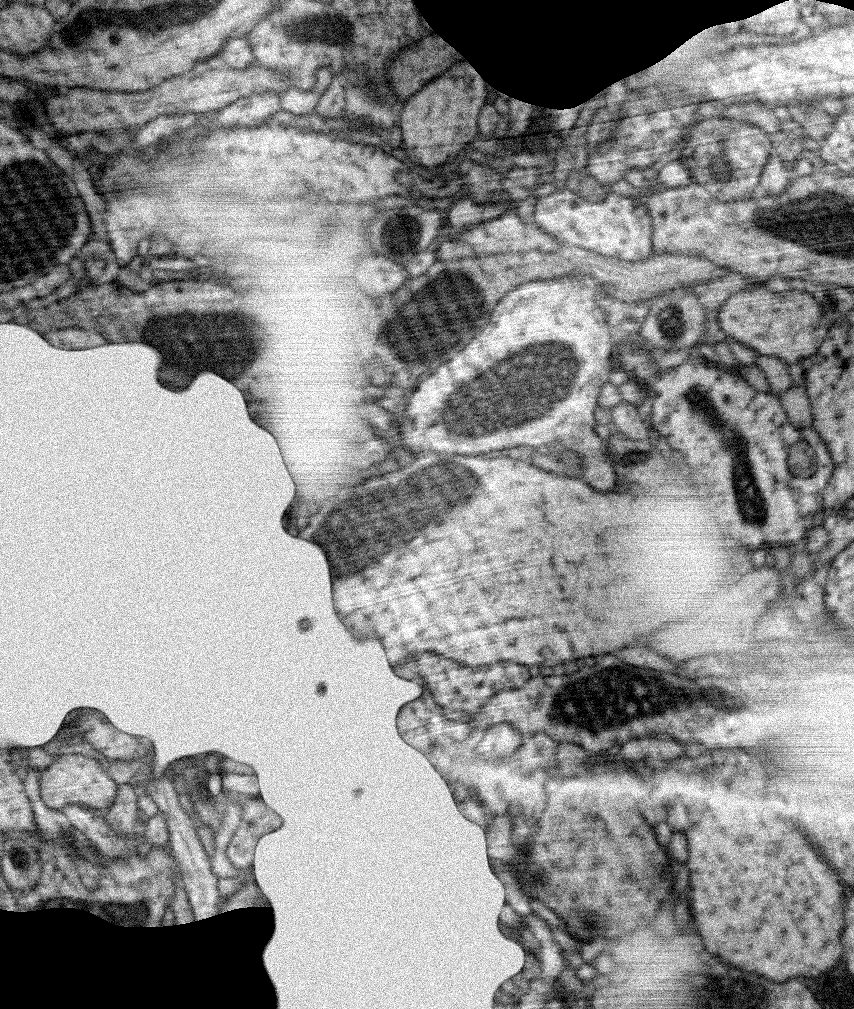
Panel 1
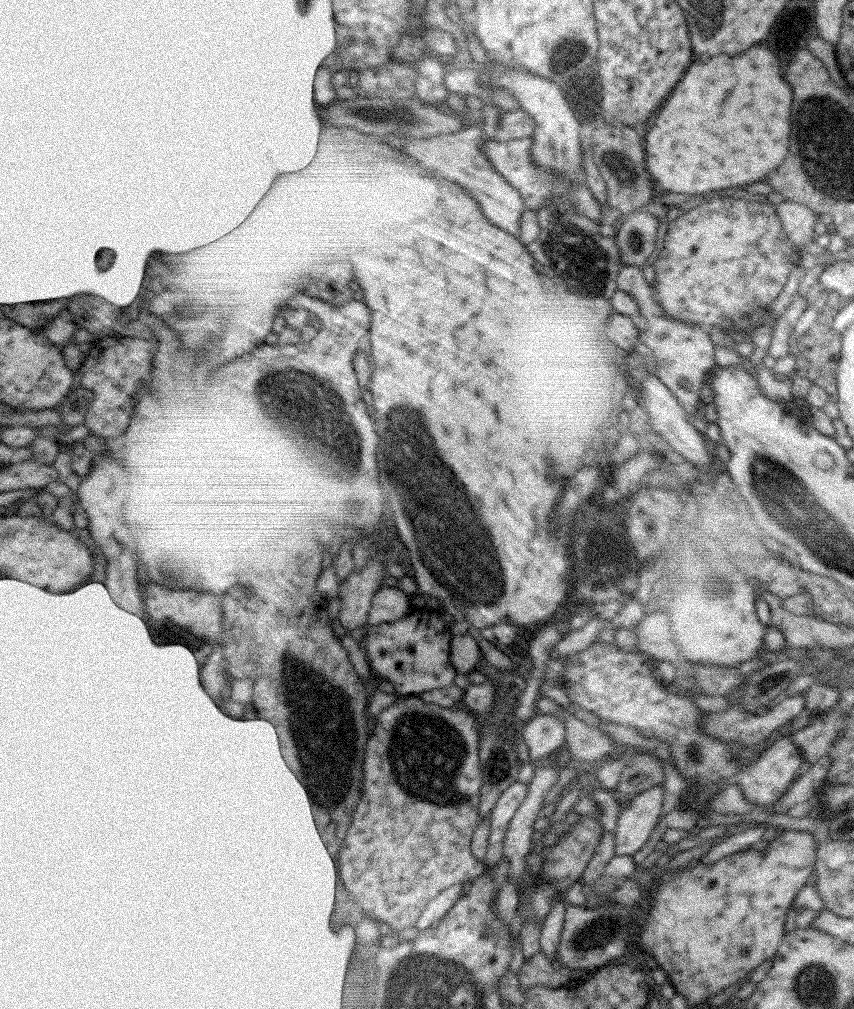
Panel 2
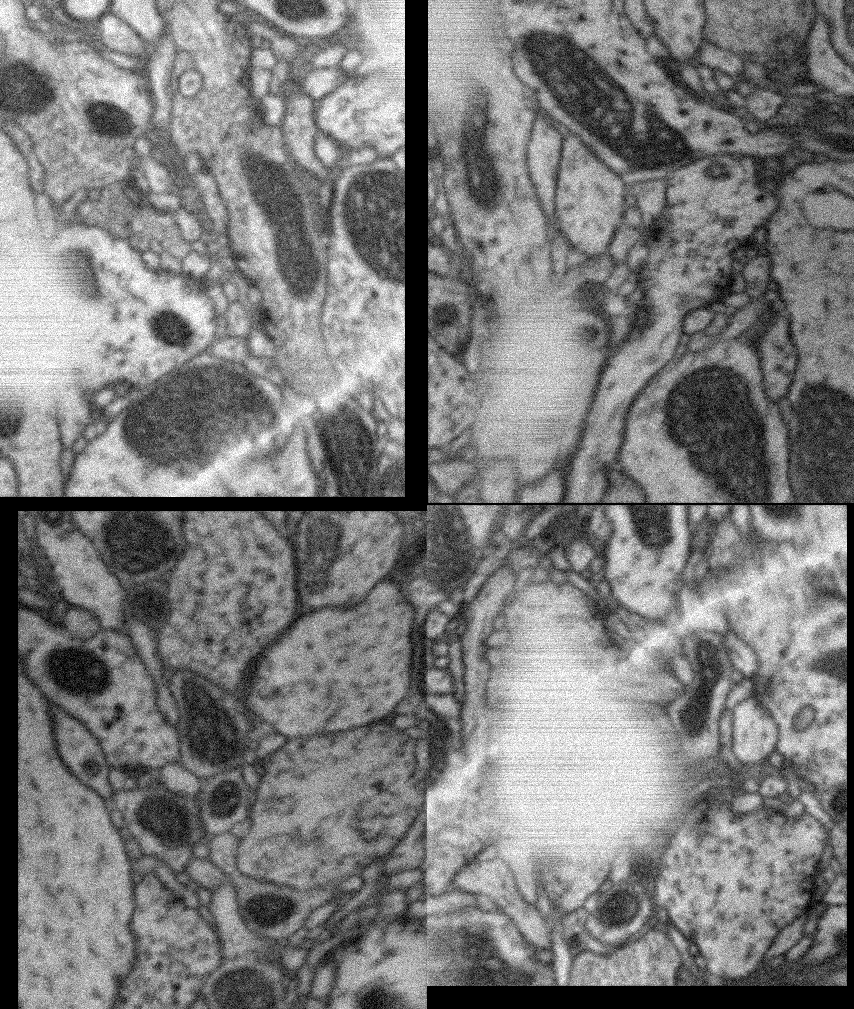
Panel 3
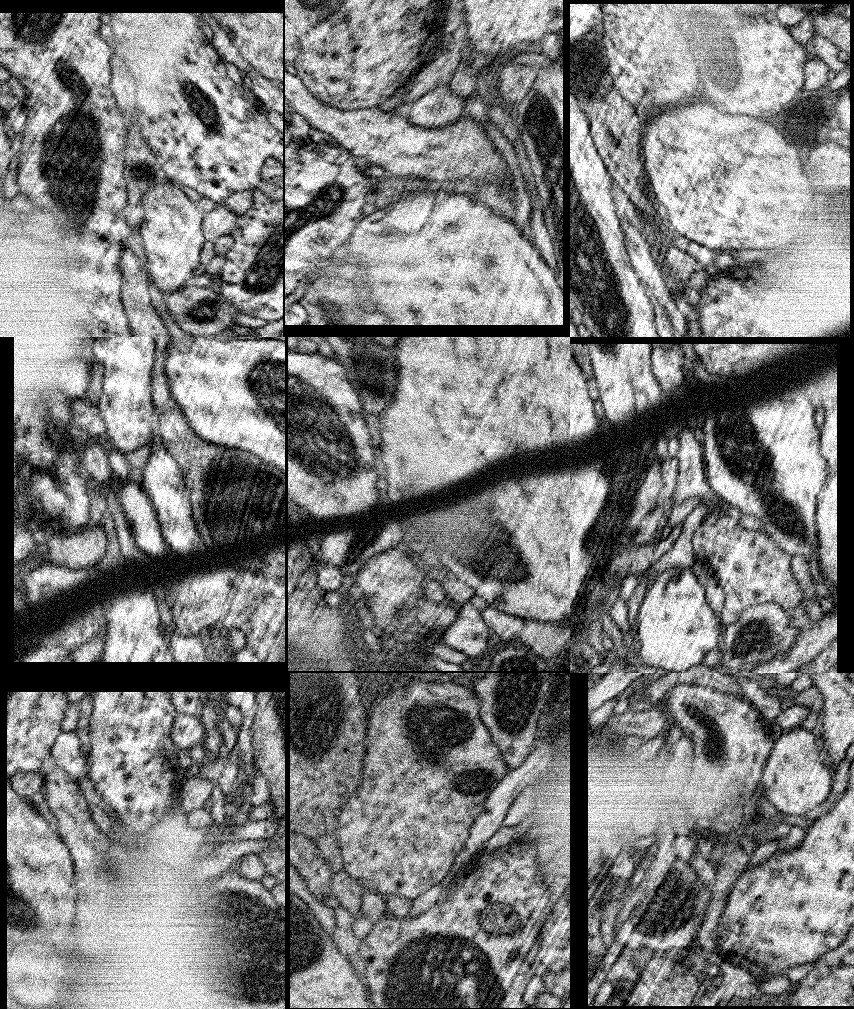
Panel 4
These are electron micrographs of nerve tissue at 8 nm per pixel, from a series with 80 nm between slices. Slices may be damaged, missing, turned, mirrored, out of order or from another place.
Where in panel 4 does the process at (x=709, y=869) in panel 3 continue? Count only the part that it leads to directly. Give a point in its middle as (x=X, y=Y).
(x=800, y=903)

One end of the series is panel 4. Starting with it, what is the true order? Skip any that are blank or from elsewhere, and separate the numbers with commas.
4, 1, 2, 3

